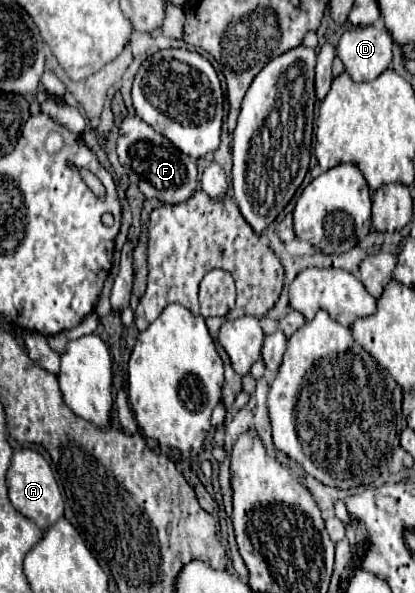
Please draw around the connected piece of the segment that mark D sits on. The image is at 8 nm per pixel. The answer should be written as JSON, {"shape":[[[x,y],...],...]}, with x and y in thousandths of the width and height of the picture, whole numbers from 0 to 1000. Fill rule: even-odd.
{"shape":[[[848,46],[814,73],[814,96],[853,137],[901,137],[945,103],[945,62],[925,46]]]}

